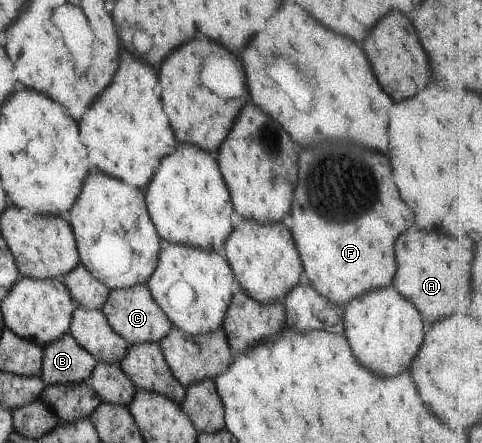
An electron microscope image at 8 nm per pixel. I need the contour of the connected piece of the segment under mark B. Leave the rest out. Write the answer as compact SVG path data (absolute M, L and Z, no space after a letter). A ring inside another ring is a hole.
M66 332L42 347L40 377L45 385L87 381L95 363L95 357Z

